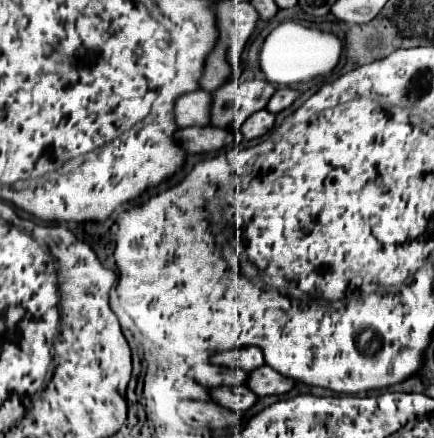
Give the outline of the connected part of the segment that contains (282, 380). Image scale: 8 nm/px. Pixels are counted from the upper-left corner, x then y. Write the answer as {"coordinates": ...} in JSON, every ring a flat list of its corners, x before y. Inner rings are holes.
{"coordinates":[[263,365,263,367,255,369,255,373,249,373,249,381,247,381,247,387,253,393,257,393,259,397,283,395,283,393,291,391,293,385,295,385,293,379,287,379,285,375,277,373,269,365]]}

